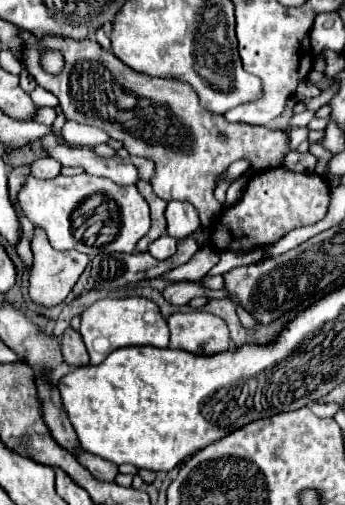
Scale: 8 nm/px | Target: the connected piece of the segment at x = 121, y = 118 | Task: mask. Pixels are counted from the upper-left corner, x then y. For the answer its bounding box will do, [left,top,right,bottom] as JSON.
[23,32,291,228]

